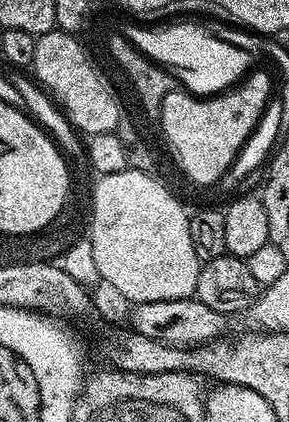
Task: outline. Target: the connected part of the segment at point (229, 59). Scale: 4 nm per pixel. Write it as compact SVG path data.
M178 22L163 30L150 30L140 41L143 54L171 71L189 93L199 96L213 96L223 93L242 81L251 73L252 55L244 48L236 48L220 40L209 29L193 26L190 22Z

